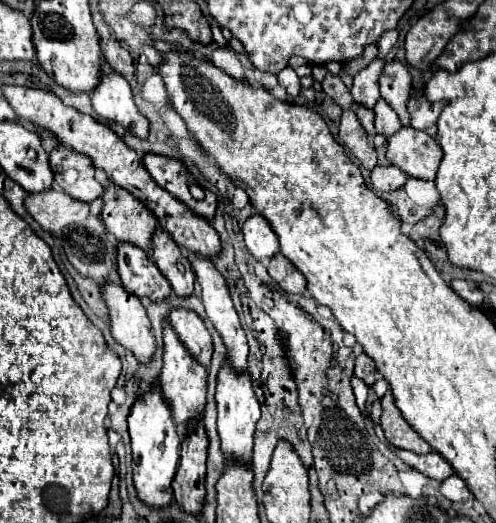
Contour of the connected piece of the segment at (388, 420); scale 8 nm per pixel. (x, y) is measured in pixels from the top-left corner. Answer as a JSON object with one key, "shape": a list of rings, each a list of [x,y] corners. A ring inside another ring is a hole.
{"shape":[[[388,390],[382,398],[382,430],[384,430],[384,436],[386,440],[396,446],[396,448],[402,448],[402,450],[410,450],[410,452],[418,452],[418,454],[426,454],[430,452],[430,444],[414,432],[414,428],[404,420],[404,416],[400,414],[400,410],[396,408],[394,404],[394,396],[392,392]]]}

